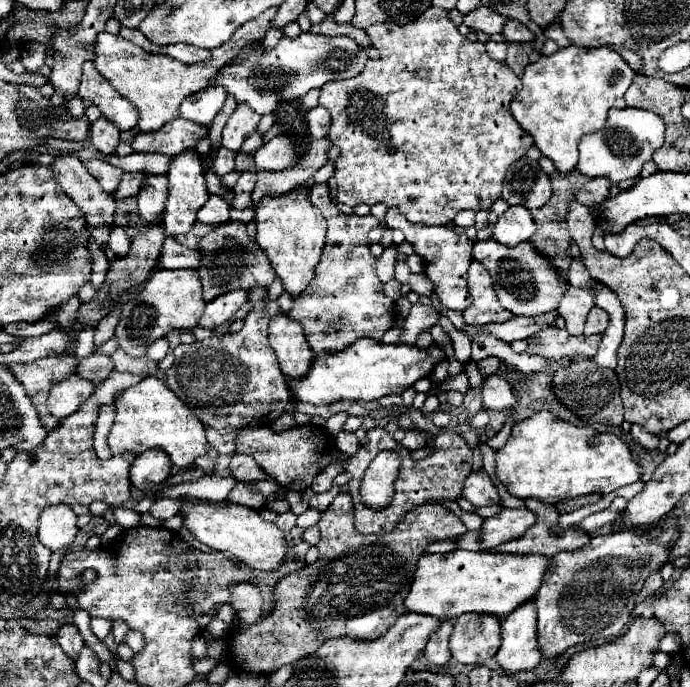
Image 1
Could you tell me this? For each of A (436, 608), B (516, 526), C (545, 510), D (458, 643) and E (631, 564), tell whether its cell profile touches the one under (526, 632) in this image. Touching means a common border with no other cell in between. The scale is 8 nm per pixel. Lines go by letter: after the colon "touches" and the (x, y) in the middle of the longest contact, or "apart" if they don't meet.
A: touches (518, 606)
B: apart
C: apart
D: touches (500, 637)
E: touches (537, 628)

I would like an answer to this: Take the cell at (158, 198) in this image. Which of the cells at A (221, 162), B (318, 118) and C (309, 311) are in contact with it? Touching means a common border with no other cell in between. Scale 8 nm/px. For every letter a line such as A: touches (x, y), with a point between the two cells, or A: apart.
A: apart
B: apart
C: apart

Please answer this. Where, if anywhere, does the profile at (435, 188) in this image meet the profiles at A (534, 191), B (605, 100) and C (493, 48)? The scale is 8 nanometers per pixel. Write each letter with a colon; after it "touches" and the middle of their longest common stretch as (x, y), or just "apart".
A: touches (506, 174)
B: touches (514, 118)
C: touches (490, 56)

